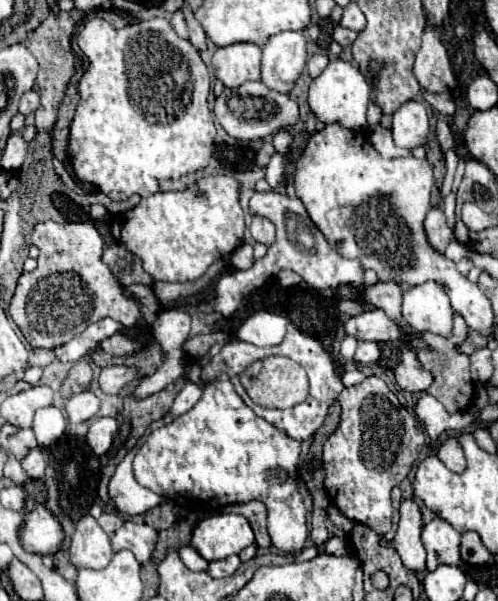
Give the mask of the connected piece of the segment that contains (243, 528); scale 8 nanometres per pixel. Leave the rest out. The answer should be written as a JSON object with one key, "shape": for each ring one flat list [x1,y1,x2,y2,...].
{"shape":[[218,514,202,520,194,528,190,544,208,562,224,560,232,554,240,554,246,546,252,546,254,532,242,514]]}

